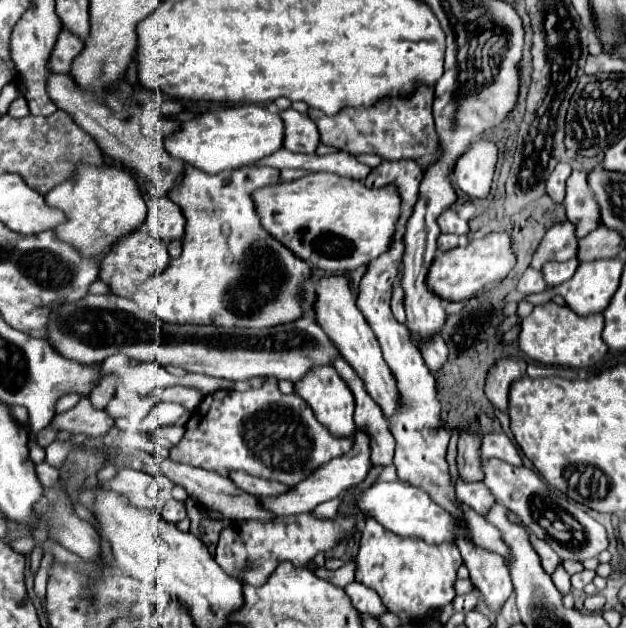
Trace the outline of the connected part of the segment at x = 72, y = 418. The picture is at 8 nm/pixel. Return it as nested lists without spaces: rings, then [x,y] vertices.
[[[81,398],[79,404],[63,414],[55,414],[53,426],[57,430],[69,430],[73,434],[87,434],[87,436],[103,436],[113,428],[115,420],[103,412],[95,410],[89,398]]]

